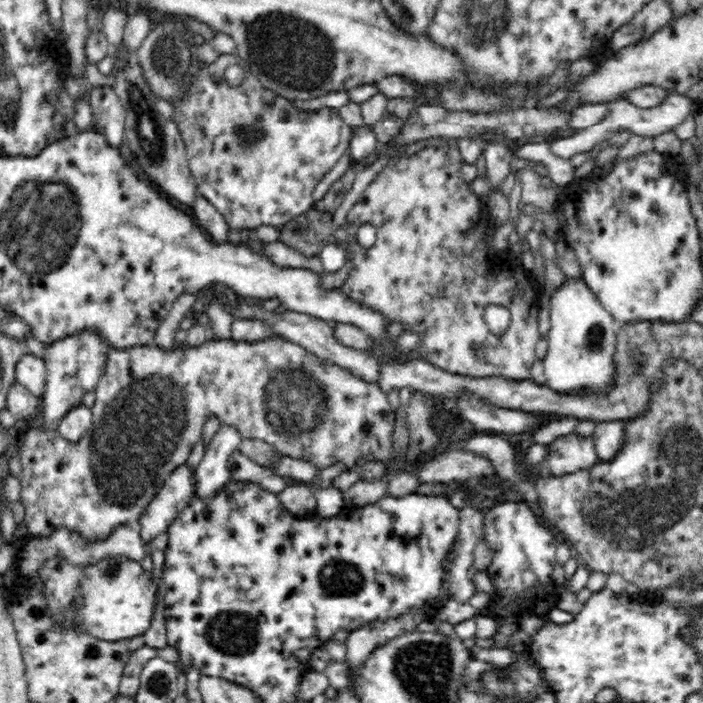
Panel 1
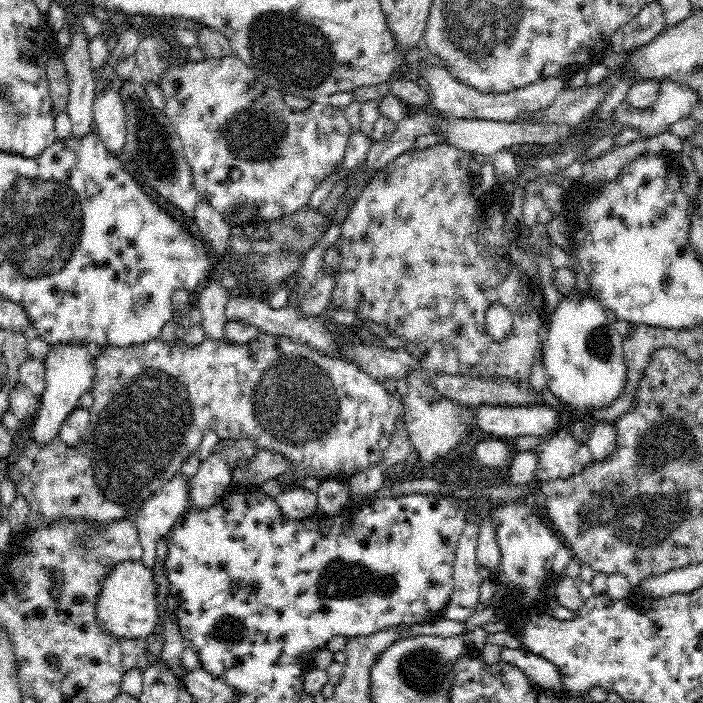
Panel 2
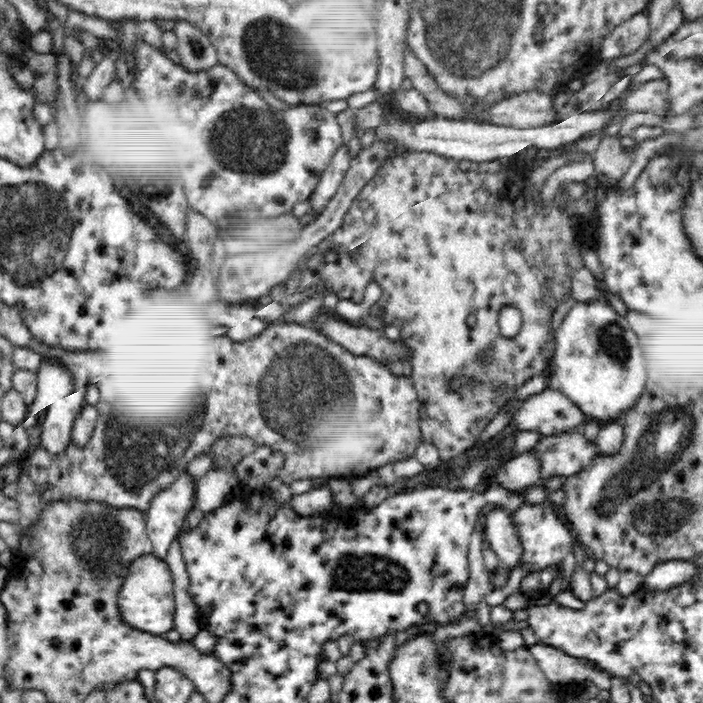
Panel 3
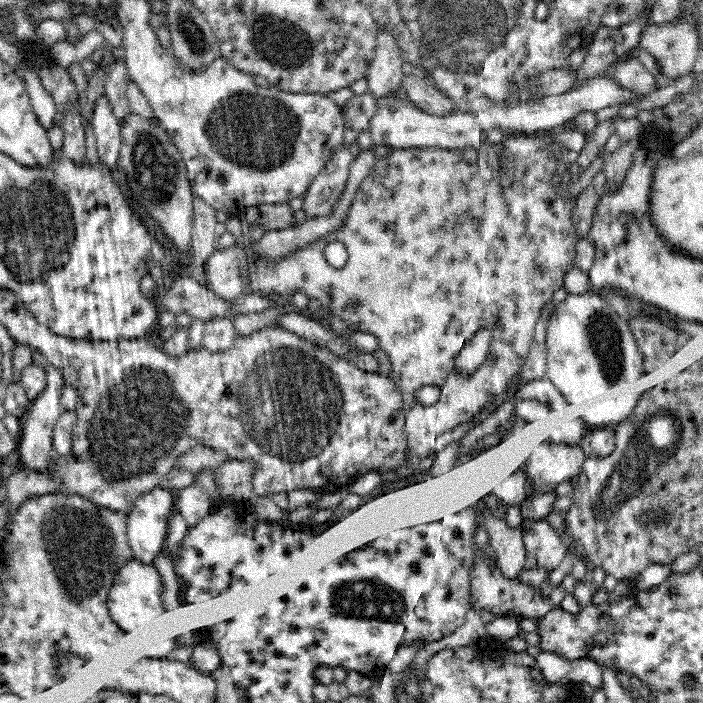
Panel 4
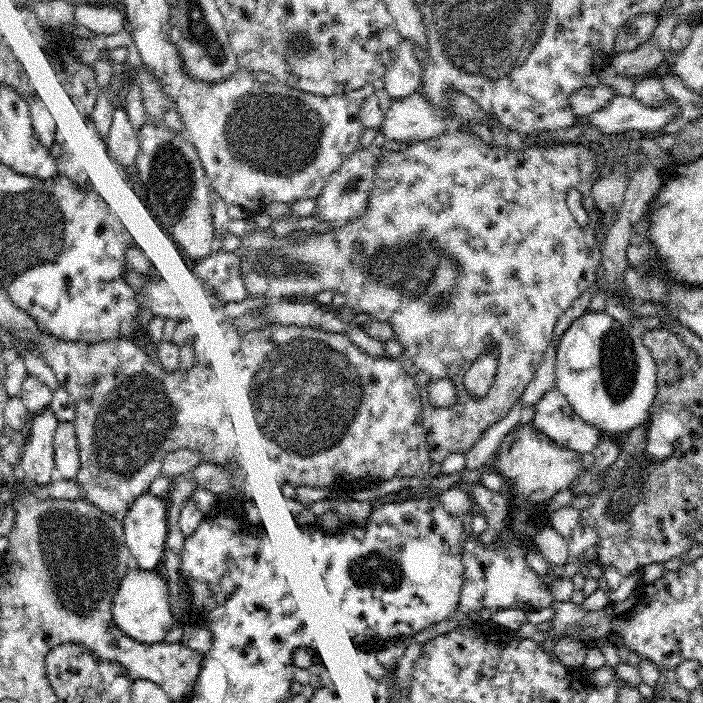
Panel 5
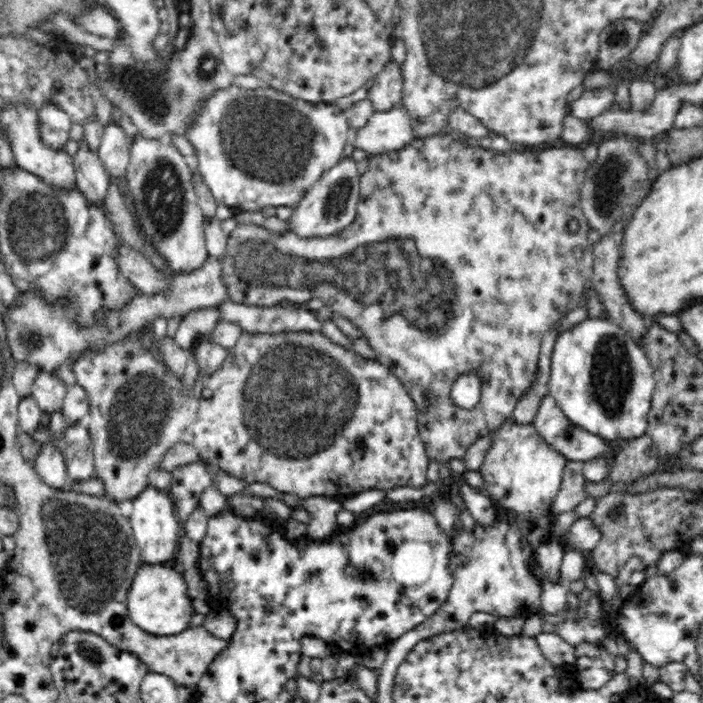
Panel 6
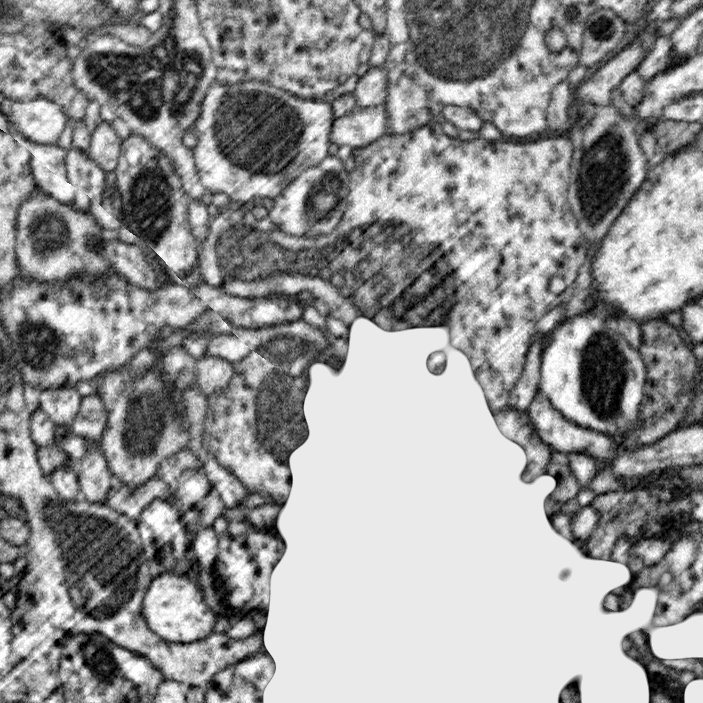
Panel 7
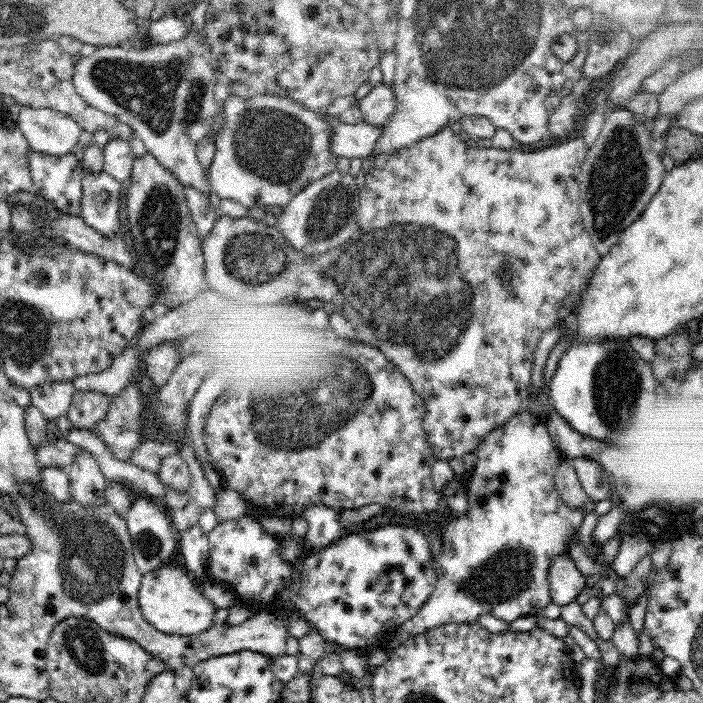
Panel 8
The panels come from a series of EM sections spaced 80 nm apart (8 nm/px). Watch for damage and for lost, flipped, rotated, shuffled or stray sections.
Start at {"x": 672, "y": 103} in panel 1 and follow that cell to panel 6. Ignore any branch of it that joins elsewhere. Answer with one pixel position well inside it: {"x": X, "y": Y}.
{"x": 698, "y": 46}

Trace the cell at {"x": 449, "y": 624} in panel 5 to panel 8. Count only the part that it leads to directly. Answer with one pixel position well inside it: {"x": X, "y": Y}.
{"x": 495, "y": 560}

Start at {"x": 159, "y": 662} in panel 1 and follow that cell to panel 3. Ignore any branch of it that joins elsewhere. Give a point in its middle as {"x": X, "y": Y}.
{"x": 172, "y": 691}

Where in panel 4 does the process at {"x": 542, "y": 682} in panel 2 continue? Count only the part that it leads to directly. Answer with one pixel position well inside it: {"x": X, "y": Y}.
{"x": 553, "y": 667}

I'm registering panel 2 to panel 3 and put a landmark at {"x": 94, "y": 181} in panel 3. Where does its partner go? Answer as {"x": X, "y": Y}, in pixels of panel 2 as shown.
{"x": 105, "y": 175}

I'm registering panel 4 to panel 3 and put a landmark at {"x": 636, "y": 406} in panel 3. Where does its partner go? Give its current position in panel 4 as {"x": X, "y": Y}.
{"x": 628, "y": 406}

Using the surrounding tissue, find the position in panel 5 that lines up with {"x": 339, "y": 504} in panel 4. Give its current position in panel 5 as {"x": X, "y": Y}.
{"x": 354, "y": 501}

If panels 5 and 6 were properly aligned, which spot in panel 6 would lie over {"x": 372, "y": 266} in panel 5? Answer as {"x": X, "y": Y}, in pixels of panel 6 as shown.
{"x": 355, "y": 275}

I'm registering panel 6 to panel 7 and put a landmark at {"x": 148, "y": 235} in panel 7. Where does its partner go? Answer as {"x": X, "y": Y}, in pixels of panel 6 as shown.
{"x": 159, "y": 244}

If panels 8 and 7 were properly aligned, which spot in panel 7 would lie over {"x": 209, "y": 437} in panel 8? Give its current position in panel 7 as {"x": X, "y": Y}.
{"x": 220, "y": 446}

